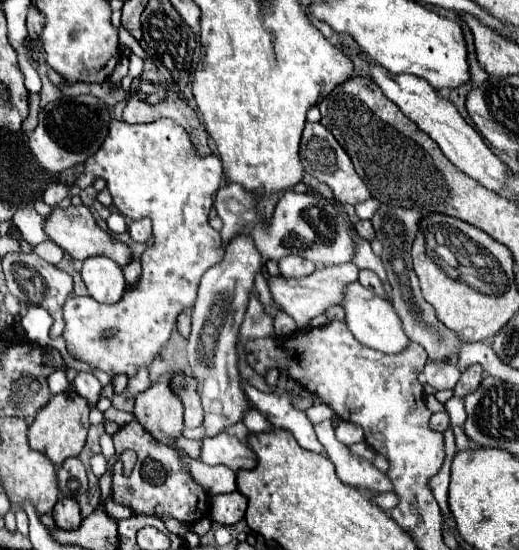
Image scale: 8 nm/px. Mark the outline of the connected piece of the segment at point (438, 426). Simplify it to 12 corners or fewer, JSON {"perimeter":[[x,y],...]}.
{"perimeter":[[446,411],[434,413],[430,427],[434,431],[446,431],[450,417]]}

